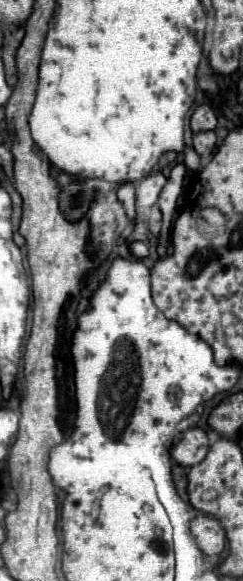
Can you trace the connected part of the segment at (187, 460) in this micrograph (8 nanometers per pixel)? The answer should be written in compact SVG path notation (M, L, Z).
M192 427L180 433L180 437L176 437L170 449L170 455L182 467L192 467L192 465L198 465L206 457L208 449L210 449L210 441L208 441L206 431L200 427Z

